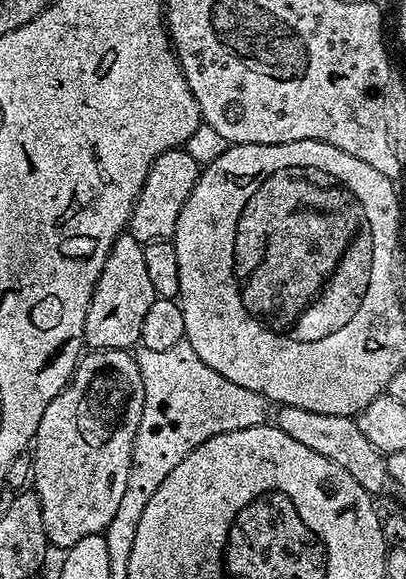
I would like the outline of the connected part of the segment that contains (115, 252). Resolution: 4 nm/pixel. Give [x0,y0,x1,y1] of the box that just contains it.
[84,233,156,351]

